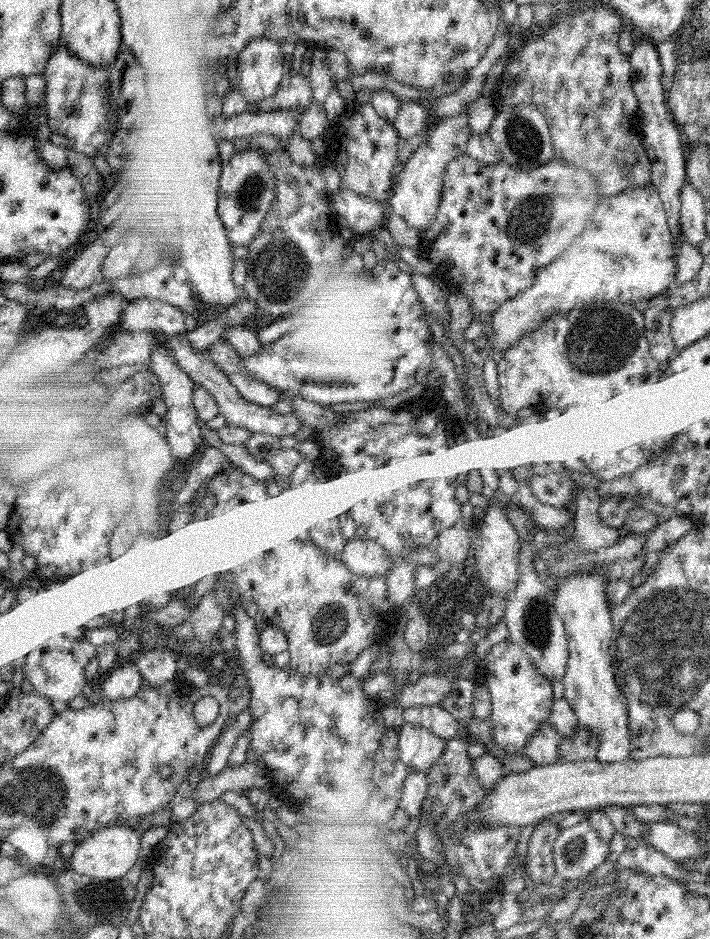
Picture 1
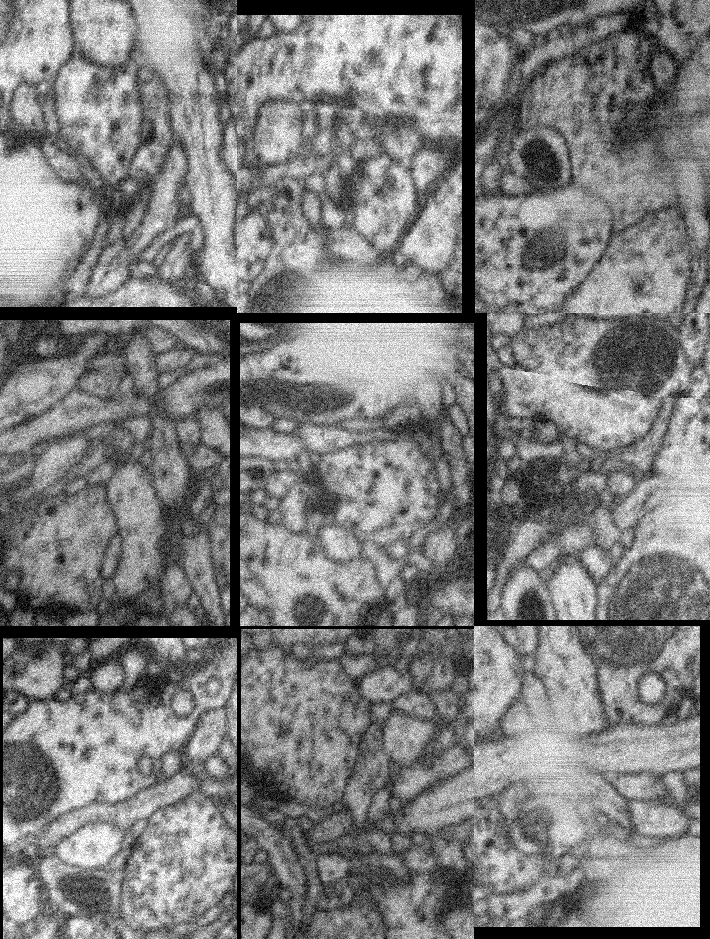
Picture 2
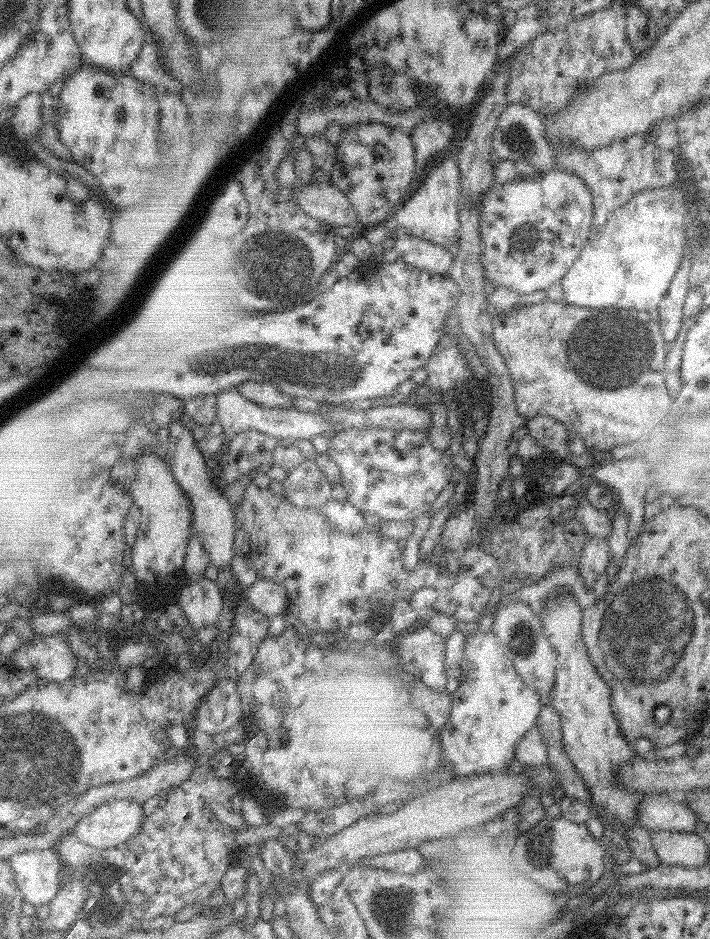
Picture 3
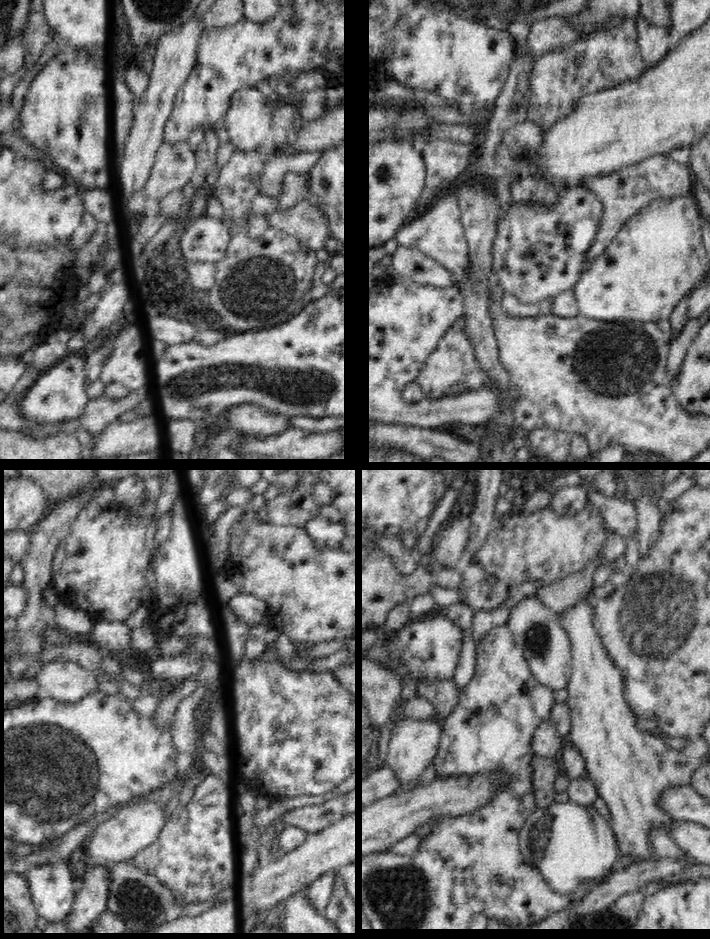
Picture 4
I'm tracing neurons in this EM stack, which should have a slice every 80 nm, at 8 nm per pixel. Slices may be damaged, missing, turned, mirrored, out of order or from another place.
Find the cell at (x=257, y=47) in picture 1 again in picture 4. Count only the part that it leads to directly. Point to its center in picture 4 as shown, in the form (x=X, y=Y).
(x=248, y=117)

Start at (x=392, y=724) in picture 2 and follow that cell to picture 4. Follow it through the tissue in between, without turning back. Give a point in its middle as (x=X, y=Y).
(x=413, y=745)

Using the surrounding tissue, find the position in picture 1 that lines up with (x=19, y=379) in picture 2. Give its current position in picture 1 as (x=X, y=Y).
(x=30, y=349)

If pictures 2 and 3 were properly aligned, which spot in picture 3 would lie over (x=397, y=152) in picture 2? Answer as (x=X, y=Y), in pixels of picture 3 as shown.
(x=392, y=113)

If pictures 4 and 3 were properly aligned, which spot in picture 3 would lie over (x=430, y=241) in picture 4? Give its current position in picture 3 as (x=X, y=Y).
(x=427, y=229)

